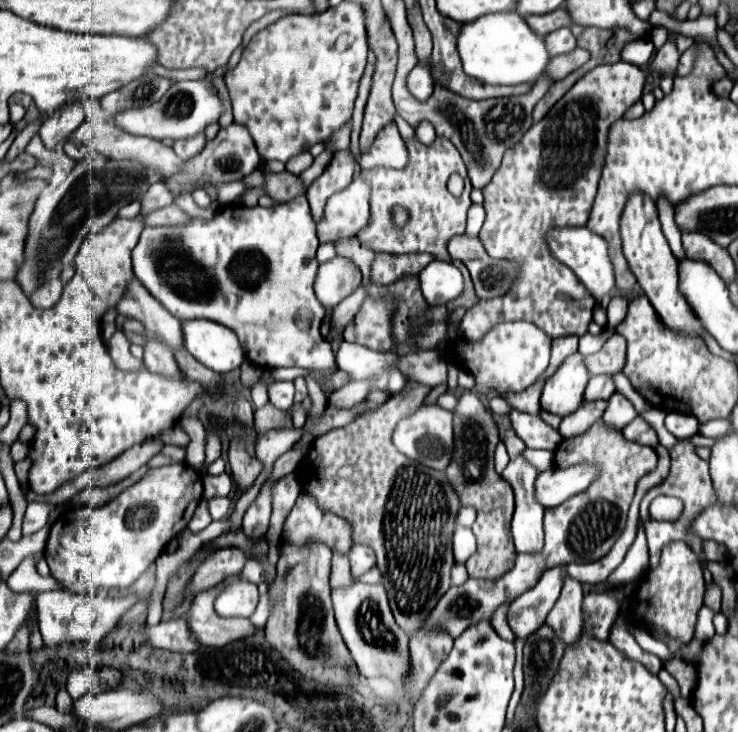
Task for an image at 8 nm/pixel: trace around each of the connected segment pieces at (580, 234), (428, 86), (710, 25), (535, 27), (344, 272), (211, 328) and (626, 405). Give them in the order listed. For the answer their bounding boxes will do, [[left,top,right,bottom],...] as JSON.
[[548,226,616,300],[406,66,434,100],[678,14,716,44],[524,8,572,36],[314,256,362,310],[182,320,244,374],[602,392,638,432]]

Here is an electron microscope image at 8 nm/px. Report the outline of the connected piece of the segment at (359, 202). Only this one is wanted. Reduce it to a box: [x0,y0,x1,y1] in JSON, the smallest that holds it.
[318,176,370,244]

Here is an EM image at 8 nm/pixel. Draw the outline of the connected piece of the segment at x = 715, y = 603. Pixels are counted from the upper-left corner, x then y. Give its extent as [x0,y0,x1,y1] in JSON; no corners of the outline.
[704,586,722,612]

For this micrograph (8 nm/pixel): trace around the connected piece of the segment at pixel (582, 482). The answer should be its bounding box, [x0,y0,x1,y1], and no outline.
[536,464,598,508]

